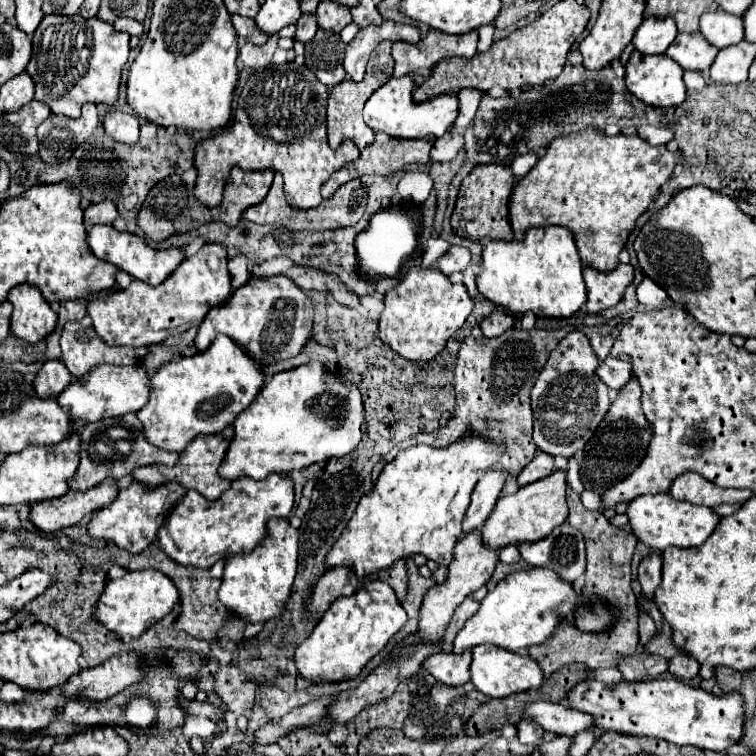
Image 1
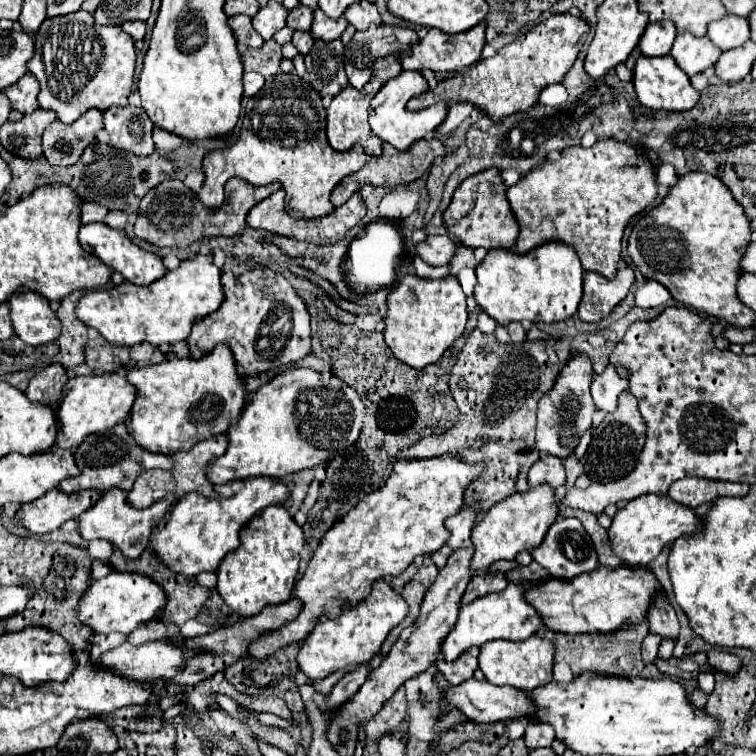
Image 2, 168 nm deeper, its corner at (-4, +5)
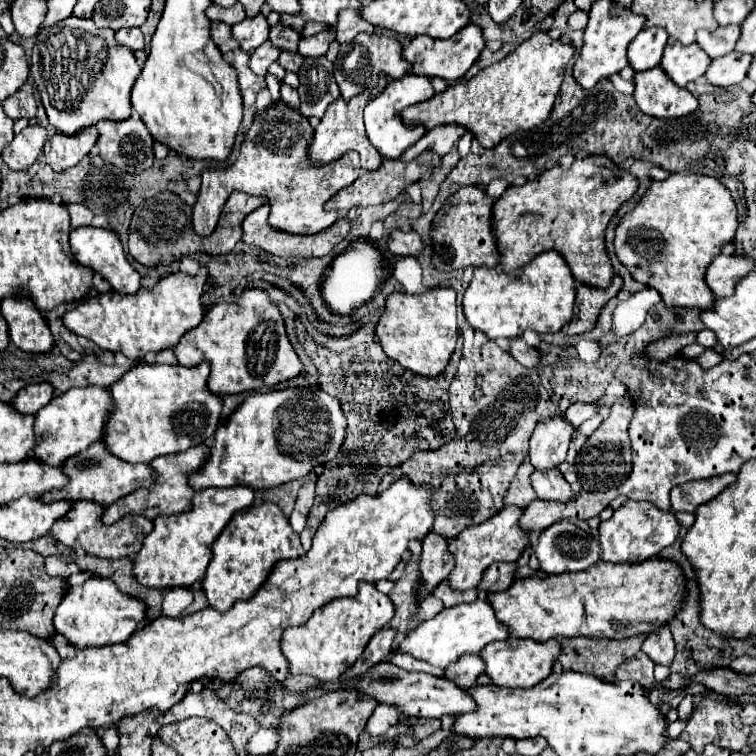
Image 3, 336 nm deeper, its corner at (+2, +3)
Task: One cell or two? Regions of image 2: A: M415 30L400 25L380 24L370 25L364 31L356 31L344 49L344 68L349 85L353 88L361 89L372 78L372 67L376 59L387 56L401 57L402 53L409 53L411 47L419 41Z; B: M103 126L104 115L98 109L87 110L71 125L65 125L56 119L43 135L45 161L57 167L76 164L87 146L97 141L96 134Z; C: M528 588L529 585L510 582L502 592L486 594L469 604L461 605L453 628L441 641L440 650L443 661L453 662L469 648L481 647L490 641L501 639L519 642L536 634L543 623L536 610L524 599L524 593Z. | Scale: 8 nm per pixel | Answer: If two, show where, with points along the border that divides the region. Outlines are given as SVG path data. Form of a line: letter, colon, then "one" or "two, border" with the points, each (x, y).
A: one
B: one
C: one

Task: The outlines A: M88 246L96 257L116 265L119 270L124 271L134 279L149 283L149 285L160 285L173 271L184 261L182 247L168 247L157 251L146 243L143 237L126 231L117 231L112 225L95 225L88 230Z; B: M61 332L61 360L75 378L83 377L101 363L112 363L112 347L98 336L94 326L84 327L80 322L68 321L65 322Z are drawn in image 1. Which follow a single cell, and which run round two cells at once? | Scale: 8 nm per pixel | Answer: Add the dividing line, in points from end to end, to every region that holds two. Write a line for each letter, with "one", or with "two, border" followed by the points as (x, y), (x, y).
A: one
B: one

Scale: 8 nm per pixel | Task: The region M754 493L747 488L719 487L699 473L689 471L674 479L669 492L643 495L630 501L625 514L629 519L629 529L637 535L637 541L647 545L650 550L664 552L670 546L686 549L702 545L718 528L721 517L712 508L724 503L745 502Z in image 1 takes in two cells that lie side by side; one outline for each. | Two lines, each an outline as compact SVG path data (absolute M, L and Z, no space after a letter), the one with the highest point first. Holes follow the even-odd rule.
M689 471L674 479L669 493L676 500L688 501L693 505L718 507L719 505L745 502L753 496L755 491L747 488L724 488L711 483L699 473Z
M669 492L636 497L629 502L625 514L629 519L629 529L637 535L637 541L657 552L664 552L670 546L686 549L702 545L718 528L721 518L714 509L676 500Z

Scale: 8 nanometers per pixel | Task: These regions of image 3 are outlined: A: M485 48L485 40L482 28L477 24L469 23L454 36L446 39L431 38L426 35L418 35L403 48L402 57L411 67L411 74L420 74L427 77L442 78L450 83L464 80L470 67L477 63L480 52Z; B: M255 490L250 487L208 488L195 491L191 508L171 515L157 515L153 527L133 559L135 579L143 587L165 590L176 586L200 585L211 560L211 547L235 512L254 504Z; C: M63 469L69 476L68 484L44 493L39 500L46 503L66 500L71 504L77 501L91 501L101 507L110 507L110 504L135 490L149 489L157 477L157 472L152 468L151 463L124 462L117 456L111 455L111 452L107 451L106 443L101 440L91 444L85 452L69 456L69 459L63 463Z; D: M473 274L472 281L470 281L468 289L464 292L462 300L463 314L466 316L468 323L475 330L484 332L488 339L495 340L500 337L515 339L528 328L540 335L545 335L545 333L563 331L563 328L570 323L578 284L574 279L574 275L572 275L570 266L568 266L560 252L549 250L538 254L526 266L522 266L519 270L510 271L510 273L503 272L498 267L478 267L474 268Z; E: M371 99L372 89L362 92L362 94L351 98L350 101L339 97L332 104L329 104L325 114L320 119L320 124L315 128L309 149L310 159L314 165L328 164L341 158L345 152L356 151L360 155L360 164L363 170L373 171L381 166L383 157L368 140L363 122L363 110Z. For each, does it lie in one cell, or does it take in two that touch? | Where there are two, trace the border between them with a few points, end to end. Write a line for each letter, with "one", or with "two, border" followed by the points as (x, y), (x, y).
A: one
B: one
C: one
D: one
E: one

